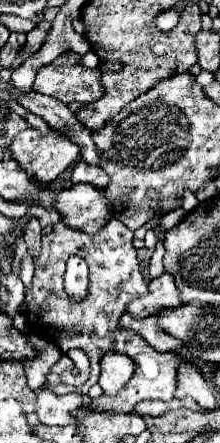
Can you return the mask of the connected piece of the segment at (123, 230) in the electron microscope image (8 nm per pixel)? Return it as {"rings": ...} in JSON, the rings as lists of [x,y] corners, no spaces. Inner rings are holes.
{"rings":[[[117,218],[107,222],[97,234],[85,234],[79,230],[71,230],[63,222],[53,226],[53,232],[43,236],[41,254],[35,260],[35,276],[33,284],[25,290],[25,300],[19,306],[19,312],[27,318],[31,330],[43,332],[62,354],[57,365],[64,364],[64,355],[71,348],[83,350],[91,362],[91,376],[83,386],[72,388],[62,385],[62,389],[52,389],[57,395],[64,395],[73,390],[79,394],[87,394],[93,384],[97,384],[100,376],[101,356],[107,350],[115,350],[133,358],[135,372],[127,386],[121,388],[117,396],[99,396],[93,398],[89,406],[81,406],[83,410],[117,410],[117,412],[133,412],[141,400],[165,400],[169,402],[175,394],[177,386],[177,368],[181,364],[179,354],[173,352],[157,352],[153,350],[141,336],[121,330],[117,326],[125,306],[139,296],[147,294],[147,282],[141,274],[141,266],[137,260],[137,252],[133,248],[133,232],[121,224]],[[71,254],[81,256],[89,264],[89,292],[81,302],[73,302],[63,288],[63,262]],[[39,324],[63,324],[63,326],[39,326]],[[75,324],[75,326],[67,326]]]}

